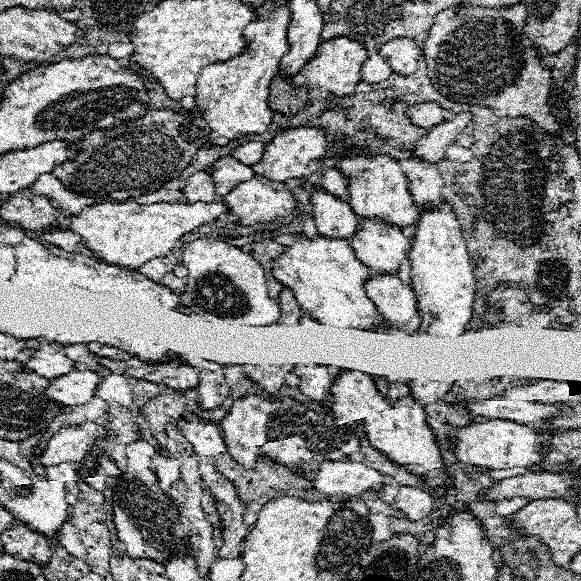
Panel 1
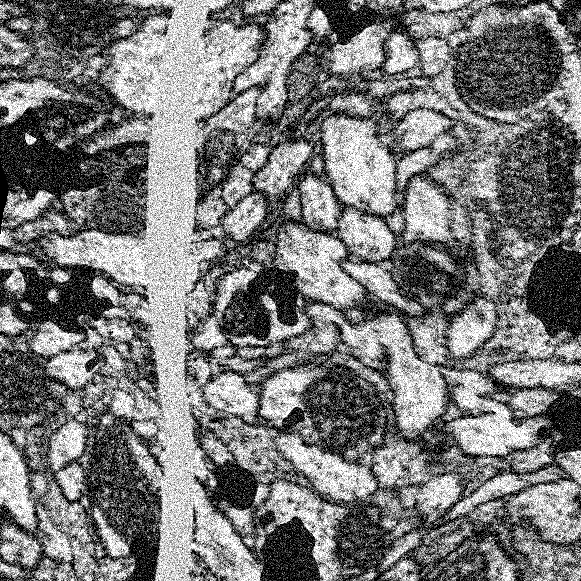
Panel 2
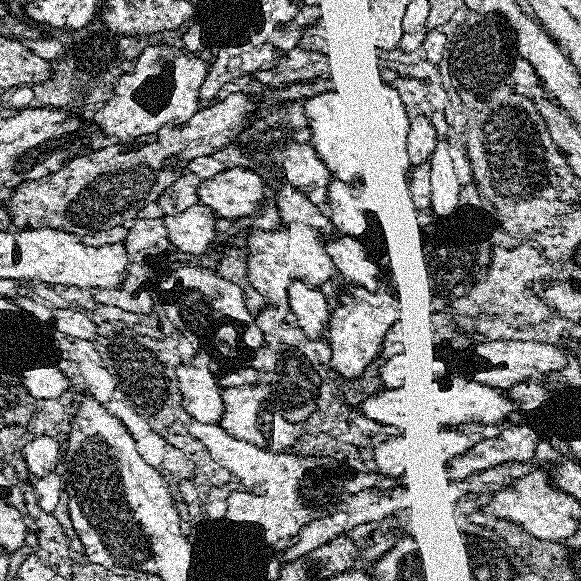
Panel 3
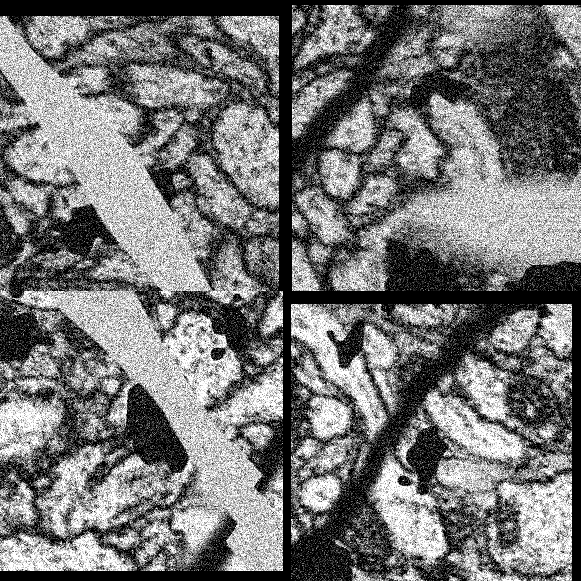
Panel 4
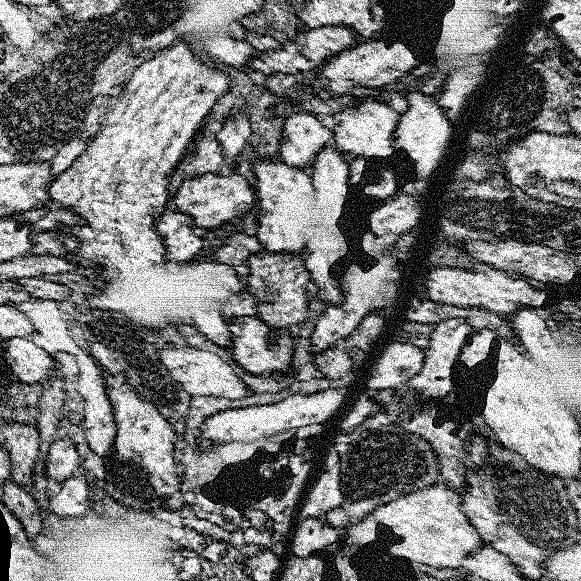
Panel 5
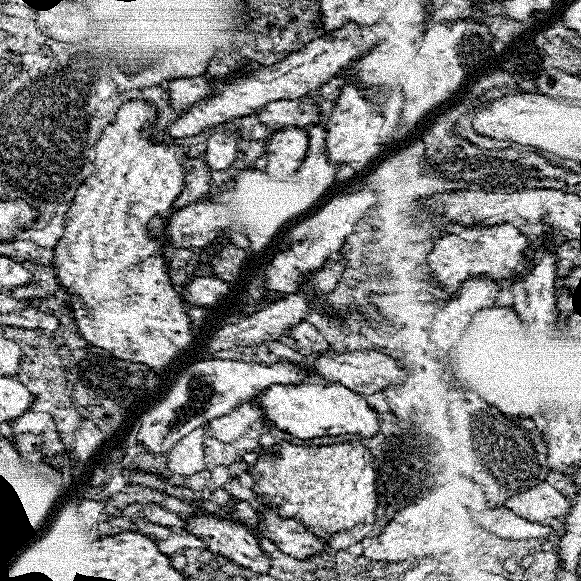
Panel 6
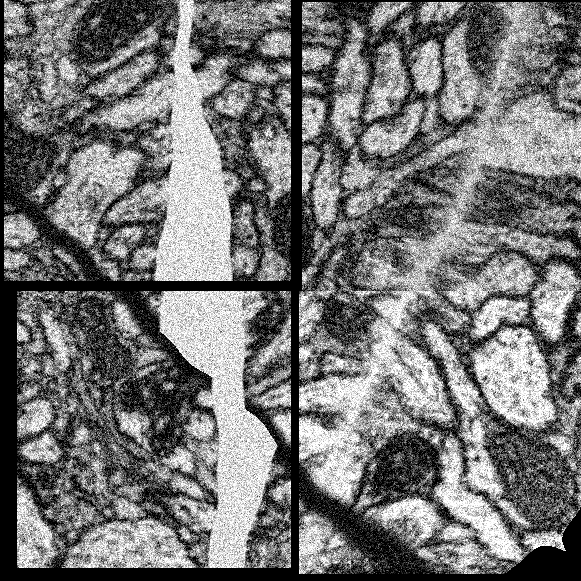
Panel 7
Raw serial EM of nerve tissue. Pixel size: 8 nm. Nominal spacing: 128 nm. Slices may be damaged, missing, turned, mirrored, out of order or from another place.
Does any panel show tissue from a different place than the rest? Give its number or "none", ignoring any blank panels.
none

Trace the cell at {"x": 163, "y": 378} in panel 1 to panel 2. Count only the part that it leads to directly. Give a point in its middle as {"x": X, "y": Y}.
{"x": 228, "y": 360}

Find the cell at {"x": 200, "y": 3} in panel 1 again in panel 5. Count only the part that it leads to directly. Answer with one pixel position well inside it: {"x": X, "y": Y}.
{"x": 117, "y": 181}

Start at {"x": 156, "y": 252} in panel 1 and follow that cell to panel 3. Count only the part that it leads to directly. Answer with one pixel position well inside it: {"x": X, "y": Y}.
{"x": 54, "y": 257}

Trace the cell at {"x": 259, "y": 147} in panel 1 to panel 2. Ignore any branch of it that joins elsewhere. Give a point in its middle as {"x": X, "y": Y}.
{"x": 257, "y": 157}

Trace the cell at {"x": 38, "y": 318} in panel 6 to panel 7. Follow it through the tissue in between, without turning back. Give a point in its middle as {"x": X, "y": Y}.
{"x": 12, "y": 260}

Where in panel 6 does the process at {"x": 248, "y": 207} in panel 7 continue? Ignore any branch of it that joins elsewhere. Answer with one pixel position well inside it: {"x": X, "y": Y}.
{"x": 230, "y": 267}

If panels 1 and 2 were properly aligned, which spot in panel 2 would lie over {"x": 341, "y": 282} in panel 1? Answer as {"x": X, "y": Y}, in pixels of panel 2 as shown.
{"x": 342, "y": 282}

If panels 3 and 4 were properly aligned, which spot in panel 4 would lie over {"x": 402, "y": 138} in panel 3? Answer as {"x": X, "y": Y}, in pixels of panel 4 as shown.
{"x": 368, "y": 139}

